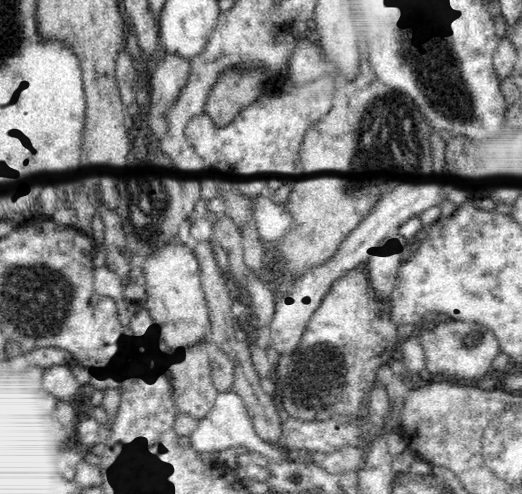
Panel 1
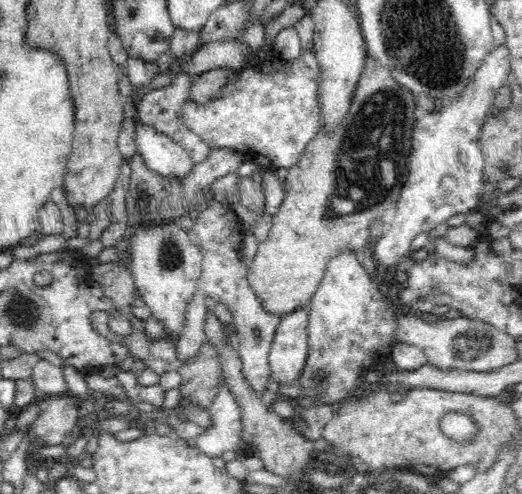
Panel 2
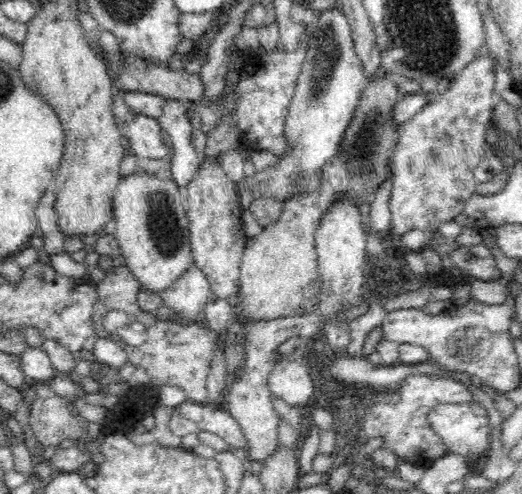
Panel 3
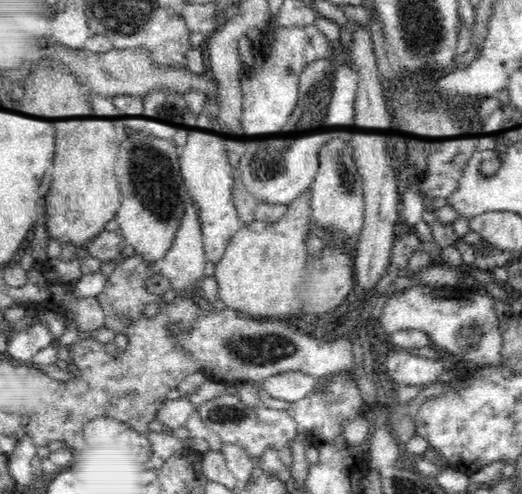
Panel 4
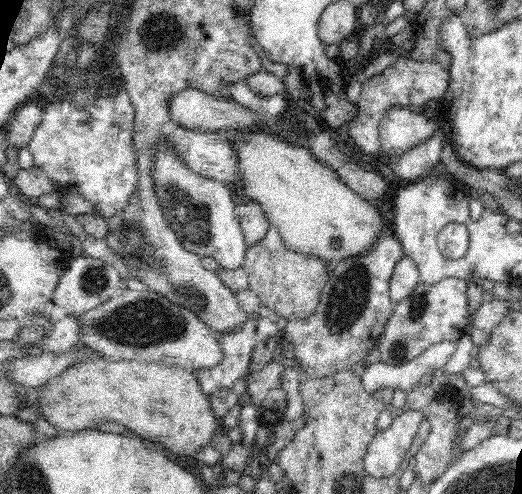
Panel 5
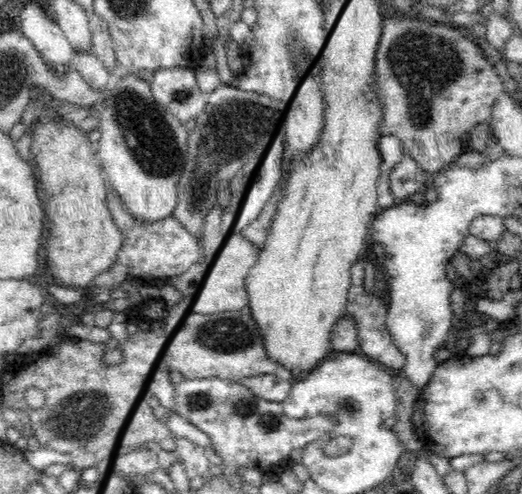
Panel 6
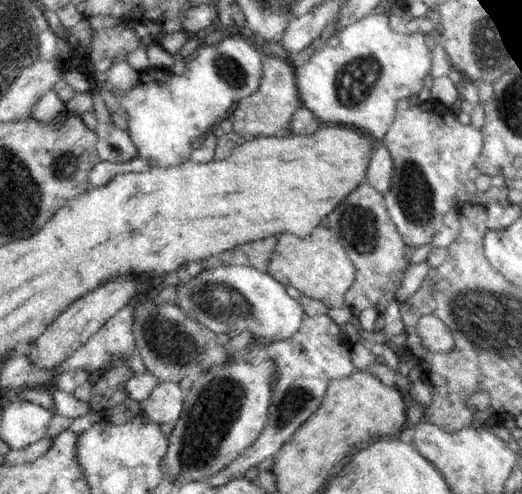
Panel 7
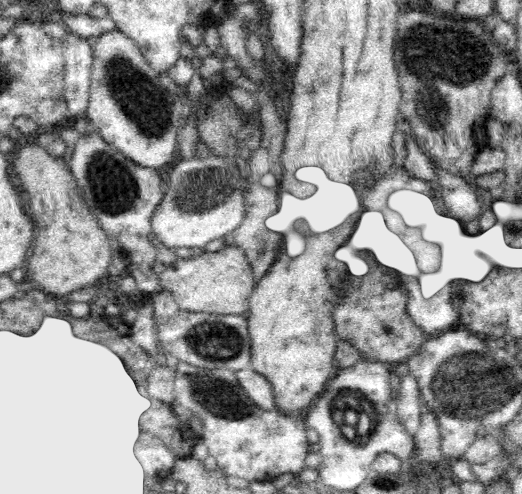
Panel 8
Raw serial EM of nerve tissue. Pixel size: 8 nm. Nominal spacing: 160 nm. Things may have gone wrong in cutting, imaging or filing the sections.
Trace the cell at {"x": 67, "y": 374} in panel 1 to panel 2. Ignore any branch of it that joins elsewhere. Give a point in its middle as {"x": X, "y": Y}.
{"x": 49, "y": 380}

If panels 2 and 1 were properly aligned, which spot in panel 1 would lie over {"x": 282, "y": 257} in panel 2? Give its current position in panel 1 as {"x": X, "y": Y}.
{"x": 281, "y": 244}

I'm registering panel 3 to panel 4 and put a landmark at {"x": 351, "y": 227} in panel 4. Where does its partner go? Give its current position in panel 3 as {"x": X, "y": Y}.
{"x": 351, "y": 235}

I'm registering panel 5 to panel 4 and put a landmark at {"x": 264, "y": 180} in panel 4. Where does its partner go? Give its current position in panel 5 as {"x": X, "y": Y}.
{"x": 211, "y": 225}

